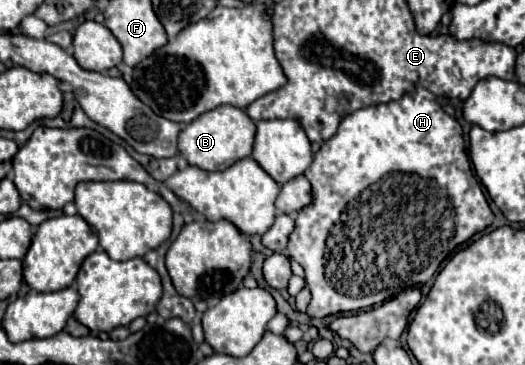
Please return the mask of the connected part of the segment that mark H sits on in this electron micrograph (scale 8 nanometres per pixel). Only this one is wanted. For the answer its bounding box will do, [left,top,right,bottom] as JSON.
[288,88,494,318]

